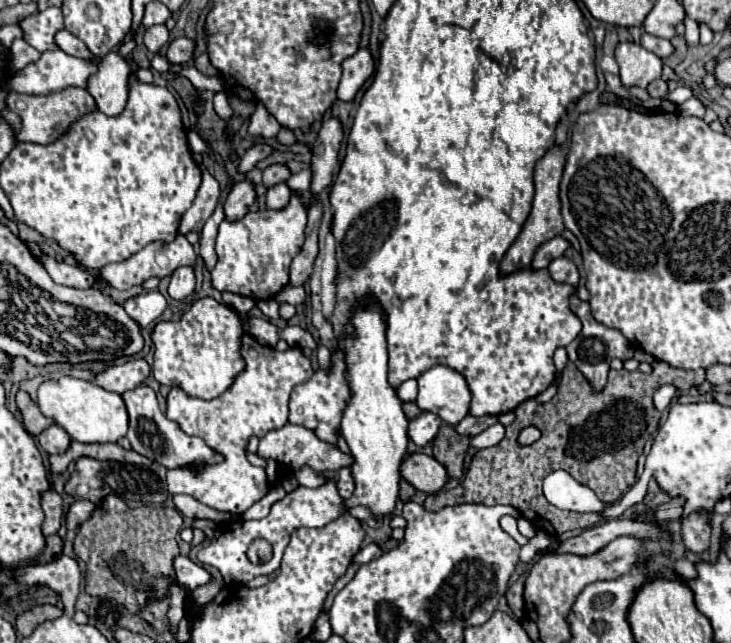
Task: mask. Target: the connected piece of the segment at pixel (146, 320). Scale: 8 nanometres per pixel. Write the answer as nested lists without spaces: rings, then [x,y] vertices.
[[[150,290],[150,292],[142,292],[136,294],[132,298],[128,298],[124,302],[124,310],[142,326],[146,328],[148,324],[152,324],[154,320],[158,320],[162,316],[162,312],[166,310],[166,298],[158,292],[158,290]]]

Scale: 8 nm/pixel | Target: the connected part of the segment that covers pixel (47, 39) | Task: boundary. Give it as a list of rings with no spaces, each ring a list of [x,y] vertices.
[[[52,6],[44,12],[36,12],[20,22],[20,28],[24,32],[24,40],[34,46],[38,52],[46,50],[58,50],[58,44],[54,40],[56,32],[64,28],[64,16],[62,10]]]

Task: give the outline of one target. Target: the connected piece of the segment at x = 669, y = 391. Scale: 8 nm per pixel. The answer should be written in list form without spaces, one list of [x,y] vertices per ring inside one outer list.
[[[660,386],[660,388],[654,392],[654,406],[656,406],[658,410],[664,410],[664,408],[668,408],[668,406],[672,404],[674,396],[676,396],[676,388],[674,388],[674,386]]]

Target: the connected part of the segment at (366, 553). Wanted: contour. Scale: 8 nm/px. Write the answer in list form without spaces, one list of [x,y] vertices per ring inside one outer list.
[[[371,543],[370,546],[366,546],[366,548],[362,548],[360,552],[354,556],[354,562],[357,564],[366,564],[375,558],[378,558],[382,555],[381,548],[378,548],[375,543]]]

